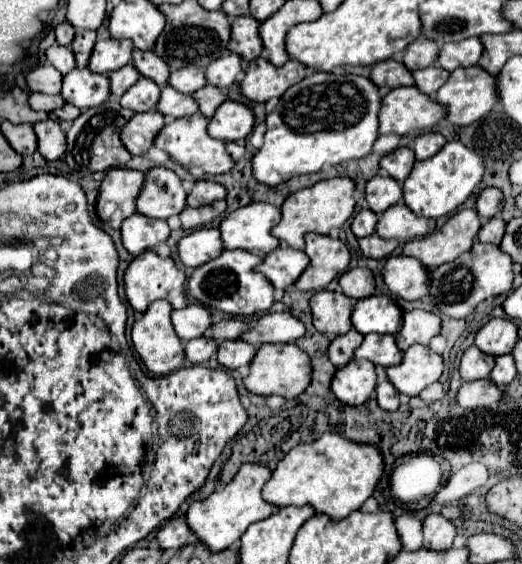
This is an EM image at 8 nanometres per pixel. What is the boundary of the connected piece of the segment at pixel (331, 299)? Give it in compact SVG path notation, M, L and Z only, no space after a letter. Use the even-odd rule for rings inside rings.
M319 290L311 298L313 326L323 334L345 334L351 328L353 300L341 290Z

